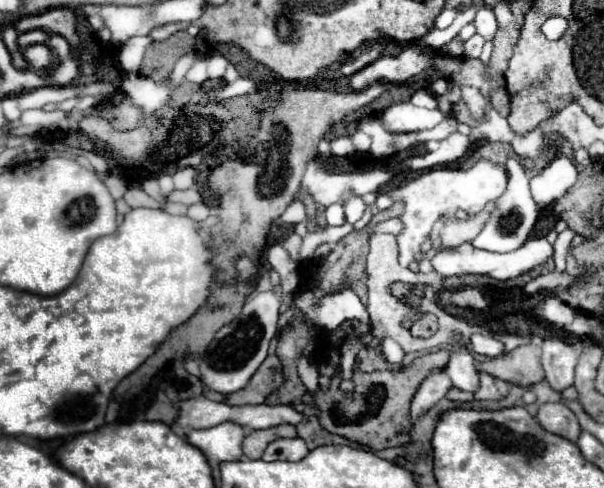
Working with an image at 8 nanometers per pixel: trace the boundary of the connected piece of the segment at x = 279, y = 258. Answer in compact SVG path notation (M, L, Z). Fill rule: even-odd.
M280 244L268 246L268 250L266 250L266 262L280 276L280 288L282 288L282 294L280 294L280 302L282 302L280 314L284 314L284 312L288 312L292 308L294 294L296 294L296 288L300 284L298 262Z

